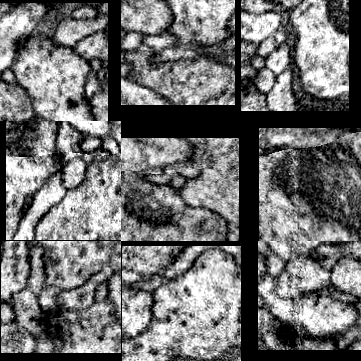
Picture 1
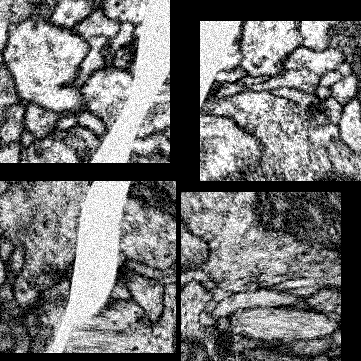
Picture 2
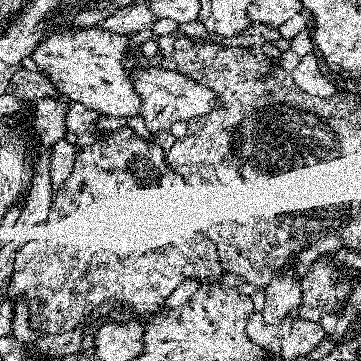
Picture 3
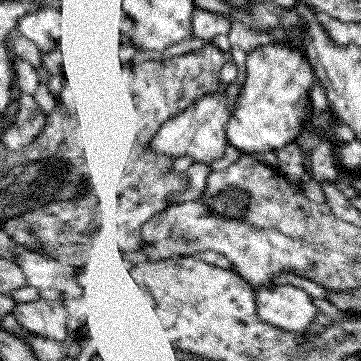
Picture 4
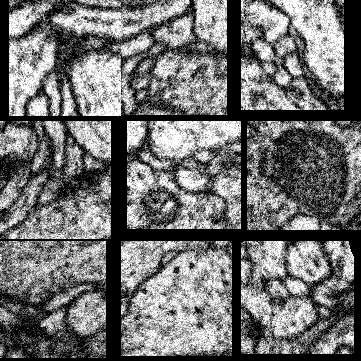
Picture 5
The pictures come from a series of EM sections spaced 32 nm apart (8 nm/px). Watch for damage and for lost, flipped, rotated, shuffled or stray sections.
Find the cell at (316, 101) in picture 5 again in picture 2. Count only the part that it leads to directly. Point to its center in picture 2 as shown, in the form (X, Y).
(353, 131)

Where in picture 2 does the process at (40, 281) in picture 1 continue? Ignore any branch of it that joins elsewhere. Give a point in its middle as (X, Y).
(7, 247)

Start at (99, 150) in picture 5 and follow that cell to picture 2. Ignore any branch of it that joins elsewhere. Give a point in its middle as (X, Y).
(45, 58)

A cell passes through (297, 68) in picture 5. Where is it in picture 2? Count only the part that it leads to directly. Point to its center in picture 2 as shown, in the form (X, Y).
(342, 90)

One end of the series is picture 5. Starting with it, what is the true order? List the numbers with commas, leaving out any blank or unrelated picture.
5, 4, 3, 1, 2

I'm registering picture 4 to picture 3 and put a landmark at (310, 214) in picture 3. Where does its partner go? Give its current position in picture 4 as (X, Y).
(1, 218)

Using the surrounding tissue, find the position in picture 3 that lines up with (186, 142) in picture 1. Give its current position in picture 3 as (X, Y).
(207, 91)

